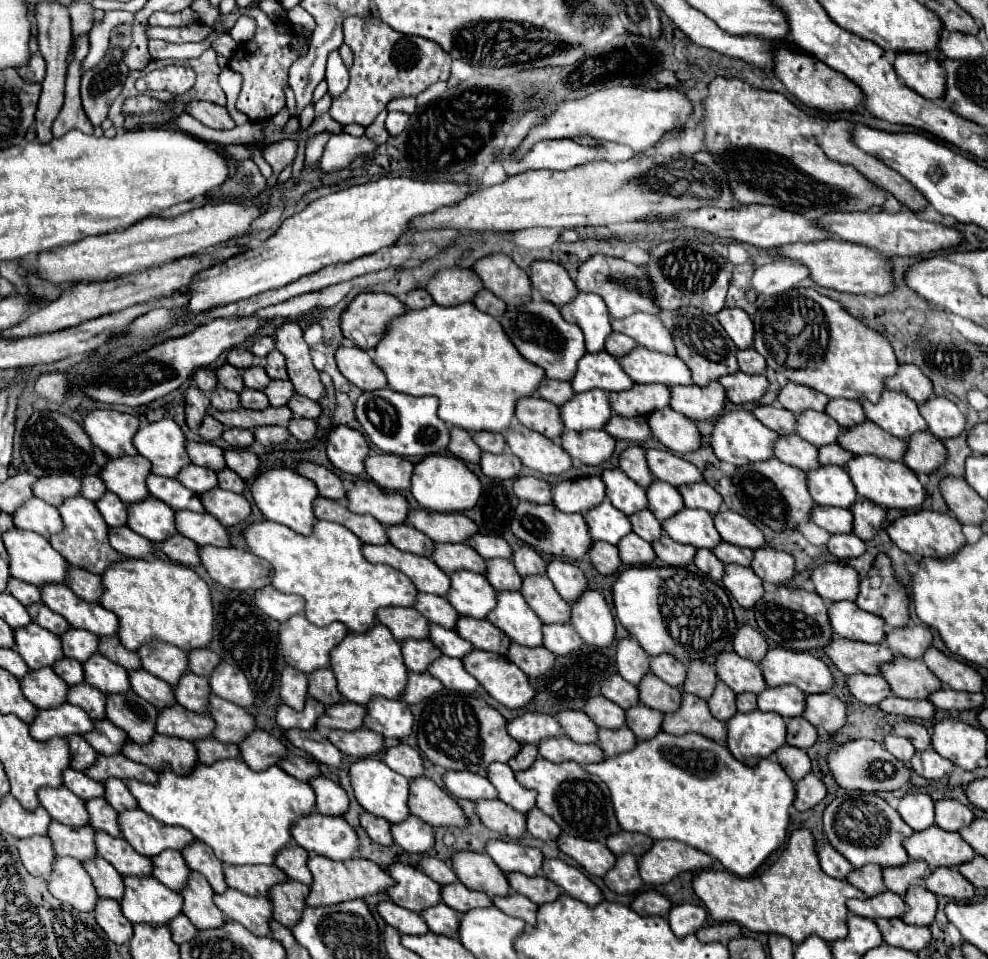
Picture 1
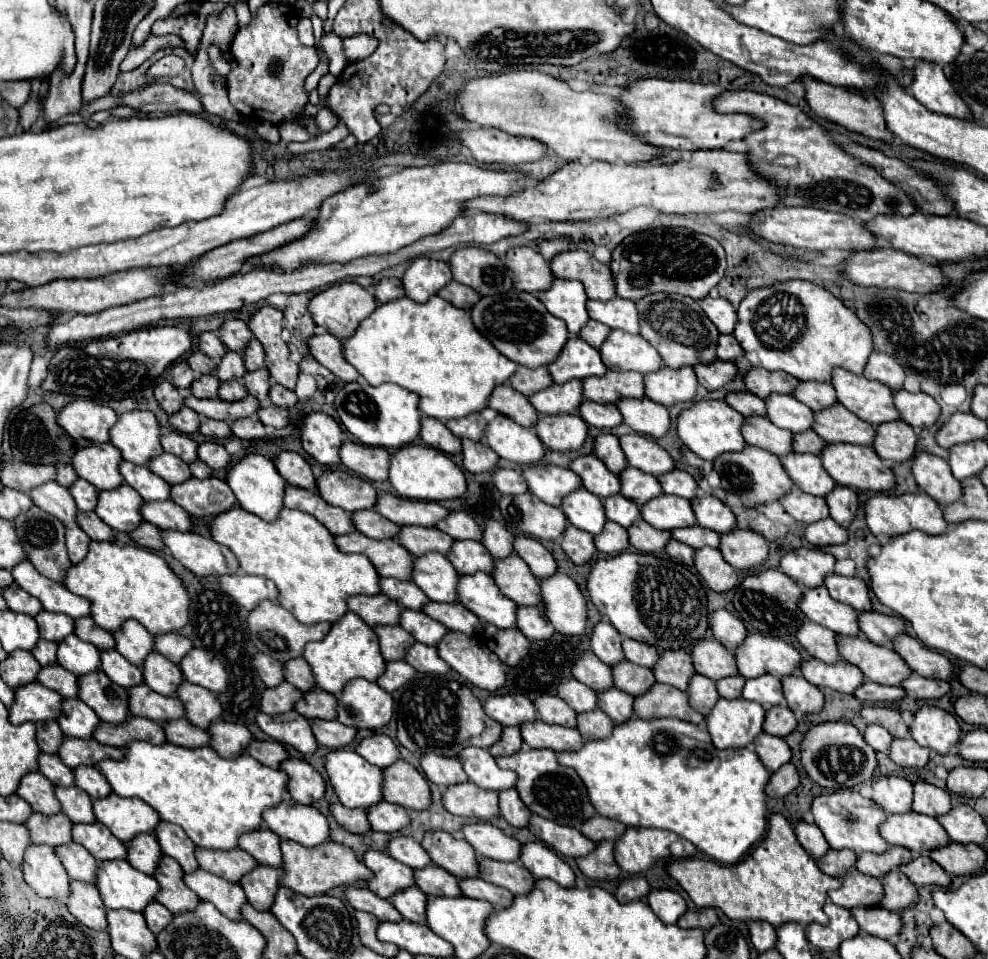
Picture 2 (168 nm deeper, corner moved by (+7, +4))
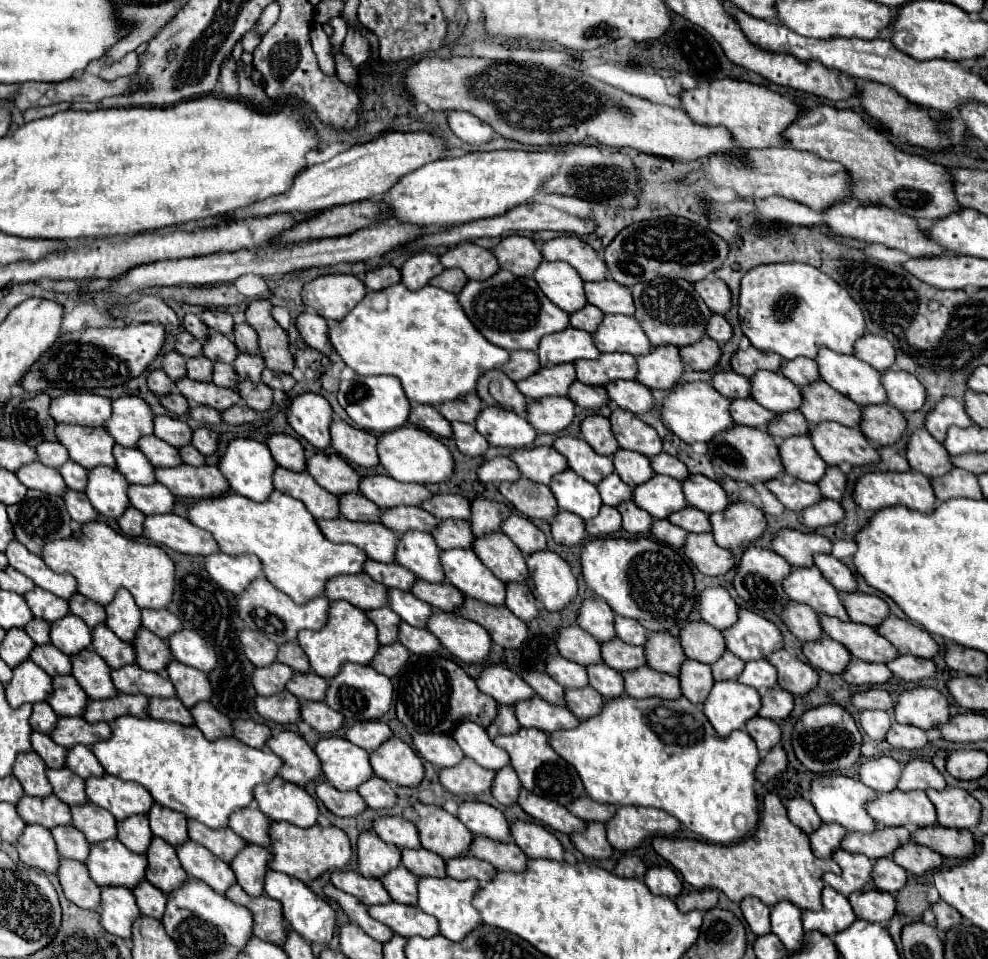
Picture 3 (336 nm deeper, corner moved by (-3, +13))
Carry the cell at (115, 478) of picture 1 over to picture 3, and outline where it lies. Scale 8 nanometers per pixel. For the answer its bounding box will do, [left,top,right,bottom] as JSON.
[57,424,113,468]

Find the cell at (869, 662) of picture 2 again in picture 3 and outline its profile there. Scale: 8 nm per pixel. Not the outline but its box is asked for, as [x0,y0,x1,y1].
[819,614,897,662]

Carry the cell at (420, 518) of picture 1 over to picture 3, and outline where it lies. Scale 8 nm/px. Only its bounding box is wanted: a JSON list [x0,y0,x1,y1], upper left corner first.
[359,476,431,508]

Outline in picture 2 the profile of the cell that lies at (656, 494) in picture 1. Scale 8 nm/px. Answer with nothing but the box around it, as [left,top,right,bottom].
[621,467,663,507]

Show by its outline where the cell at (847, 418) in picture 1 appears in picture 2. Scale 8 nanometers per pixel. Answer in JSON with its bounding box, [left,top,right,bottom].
[793,381,839,411]

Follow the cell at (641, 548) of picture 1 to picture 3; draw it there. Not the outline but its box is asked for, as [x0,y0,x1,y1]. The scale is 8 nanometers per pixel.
[585,506,621,536]

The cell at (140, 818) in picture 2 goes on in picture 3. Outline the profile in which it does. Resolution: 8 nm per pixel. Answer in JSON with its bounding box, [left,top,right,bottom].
[85,774,153,820]

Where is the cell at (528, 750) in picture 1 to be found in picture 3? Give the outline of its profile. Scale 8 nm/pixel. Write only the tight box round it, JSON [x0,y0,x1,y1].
[485,706,519,738]

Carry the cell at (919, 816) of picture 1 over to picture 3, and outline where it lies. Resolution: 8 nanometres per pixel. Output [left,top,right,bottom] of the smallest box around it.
[857,756,901,792]

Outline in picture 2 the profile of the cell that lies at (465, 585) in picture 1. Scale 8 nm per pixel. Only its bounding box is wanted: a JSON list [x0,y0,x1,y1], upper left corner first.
[413,553,459,603]

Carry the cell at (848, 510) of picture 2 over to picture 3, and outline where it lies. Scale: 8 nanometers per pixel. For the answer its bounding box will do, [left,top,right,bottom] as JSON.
[817,466,845,500]

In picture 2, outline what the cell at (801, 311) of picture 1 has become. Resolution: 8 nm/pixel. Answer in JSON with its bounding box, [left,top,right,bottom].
[735,281,875,383]

